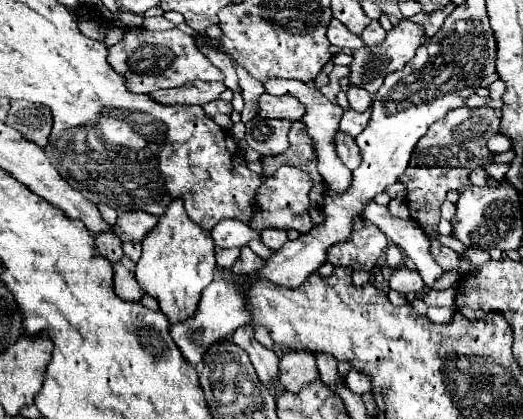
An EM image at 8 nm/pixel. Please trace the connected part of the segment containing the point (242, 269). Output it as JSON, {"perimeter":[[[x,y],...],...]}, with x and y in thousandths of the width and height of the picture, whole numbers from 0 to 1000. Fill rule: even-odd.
{"perimeter":[[[465,589],[457,618],[442,632],[442,647],[449,656],[465,656],[465,652],[472,656],[472,652],[484,652],[488,642],[499,642],[499,632],[503,632],[503,618],[491,613],[476,589]]]}

